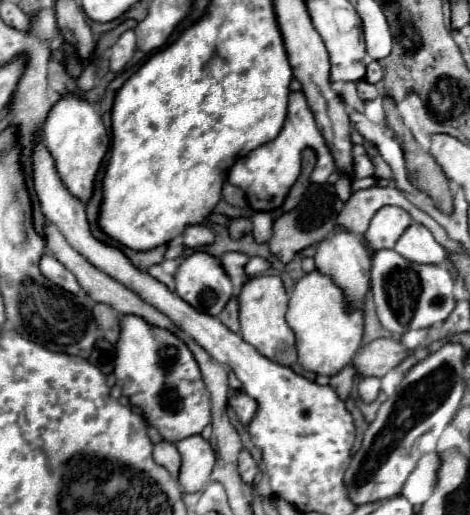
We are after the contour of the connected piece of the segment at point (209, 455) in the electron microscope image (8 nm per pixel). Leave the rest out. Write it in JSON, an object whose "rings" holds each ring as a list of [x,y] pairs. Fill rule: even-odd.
{"rings":[[[201,435],[187,437],[177,443],[177,451],[181,455],[181,473],[179,483],[187,493],[195,493],[205,489],[209,483],[209,475],[215,467],[215,451],[209,441]]]}

